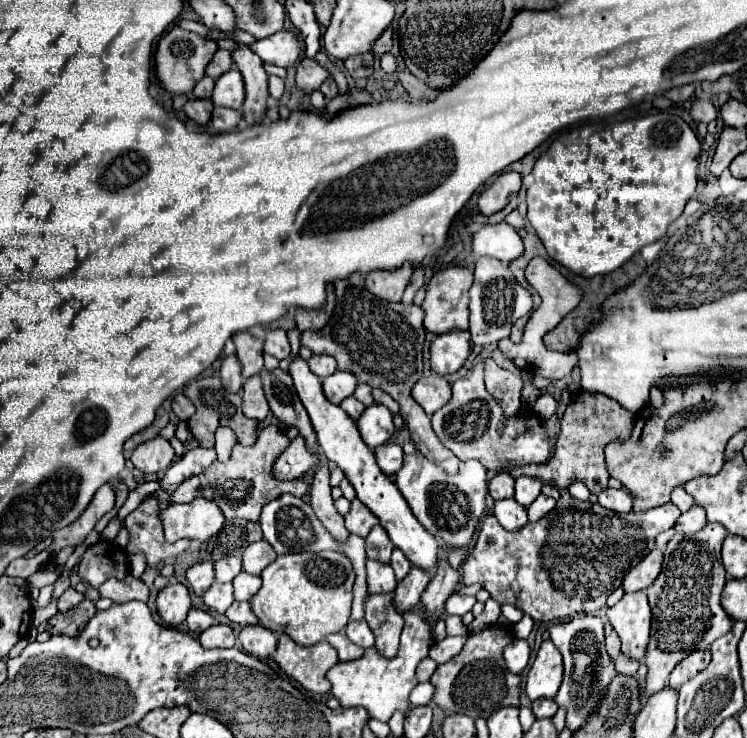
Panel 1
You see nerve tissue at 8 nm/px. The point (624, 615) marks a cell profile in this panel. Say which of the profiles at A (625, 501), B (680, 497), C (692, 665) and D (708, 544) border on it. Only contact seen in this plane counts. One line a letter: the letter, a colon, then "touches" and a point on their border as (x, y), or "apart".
A: apart
B: apart
C: apart
D: touches (650, 624)

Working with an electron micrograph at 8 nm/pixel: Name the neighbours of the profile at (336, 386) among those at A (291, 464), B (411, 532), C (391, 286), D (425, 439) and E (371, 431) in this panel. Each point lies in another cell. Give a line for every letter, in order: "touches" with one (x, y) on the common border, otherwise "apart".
A: apart
B: touches (325, 395)
C: apart
D: touches (351, 373)
E: apart

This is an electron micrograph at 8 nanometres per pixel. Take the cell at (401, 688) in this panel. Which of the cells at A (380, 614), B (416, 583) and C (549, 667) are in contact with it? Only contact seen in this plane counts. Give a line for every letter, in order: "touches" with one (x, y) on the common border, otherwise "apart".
A: touches (398, 641)
B: touches (411, 608)
C: apart

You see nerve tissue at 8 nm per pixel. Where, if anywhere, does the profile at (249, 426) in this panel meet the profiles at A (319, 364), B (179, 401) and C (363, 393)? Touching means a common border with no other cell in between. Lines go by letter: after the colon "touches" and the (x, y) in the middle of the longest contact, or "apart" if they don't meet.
A: apart
B: touches (192, 402)
C: apart

